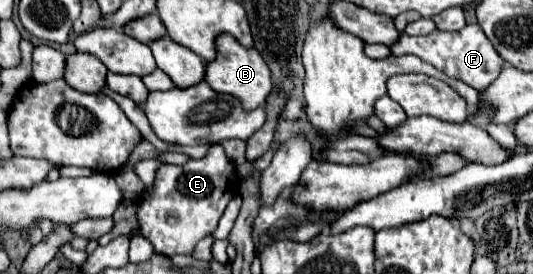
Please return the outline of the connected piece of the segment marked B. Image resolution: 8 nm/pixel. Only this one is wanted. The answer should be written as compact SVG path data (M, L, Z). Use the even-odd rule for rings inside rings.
M219 35L217 39L217 57L215 61L207 63L207 79L205 79L215 91L233 95L235 99L241 101L245 111L263 107L267 103L267 97L273 93L273 81L271 81L271 71L259 51L247 49L241 43L235 43L231 35Z

